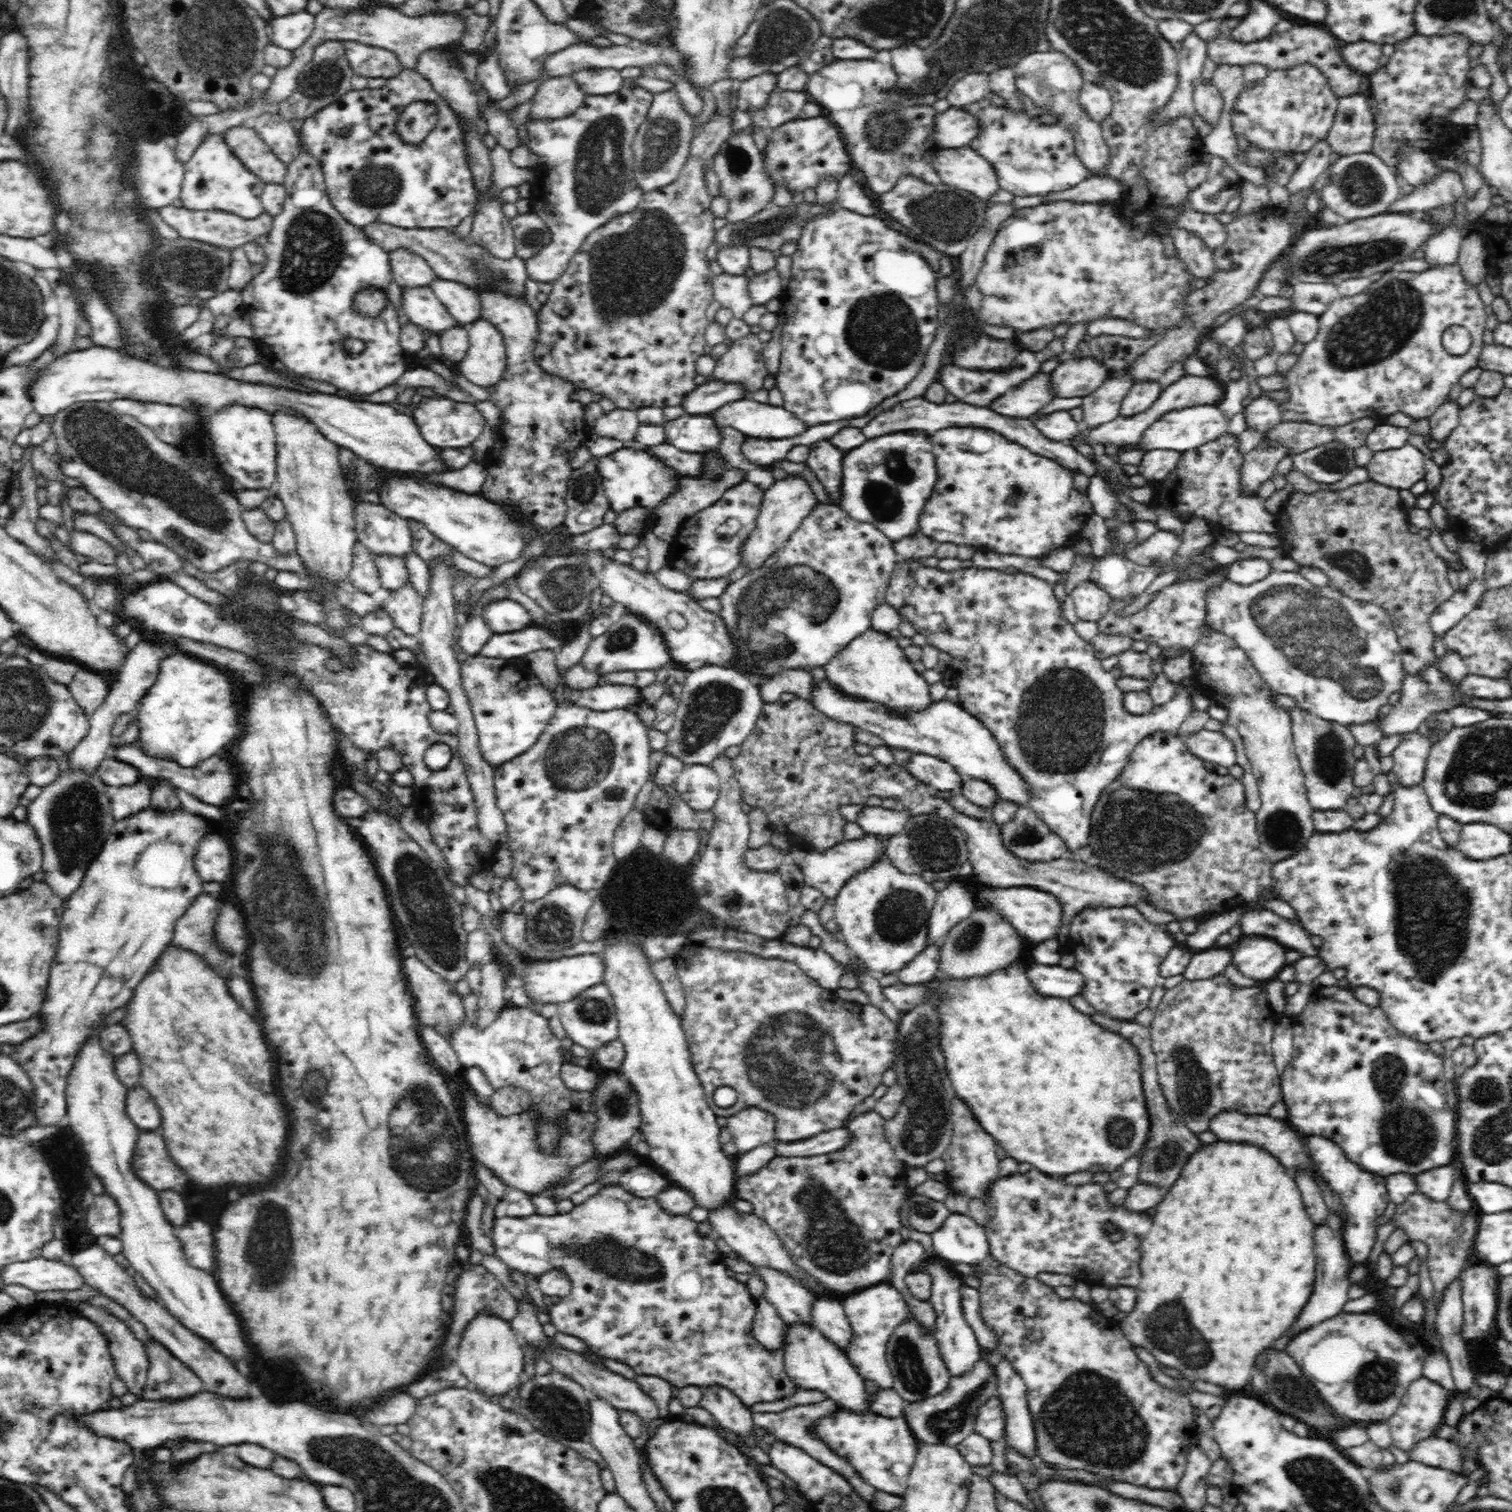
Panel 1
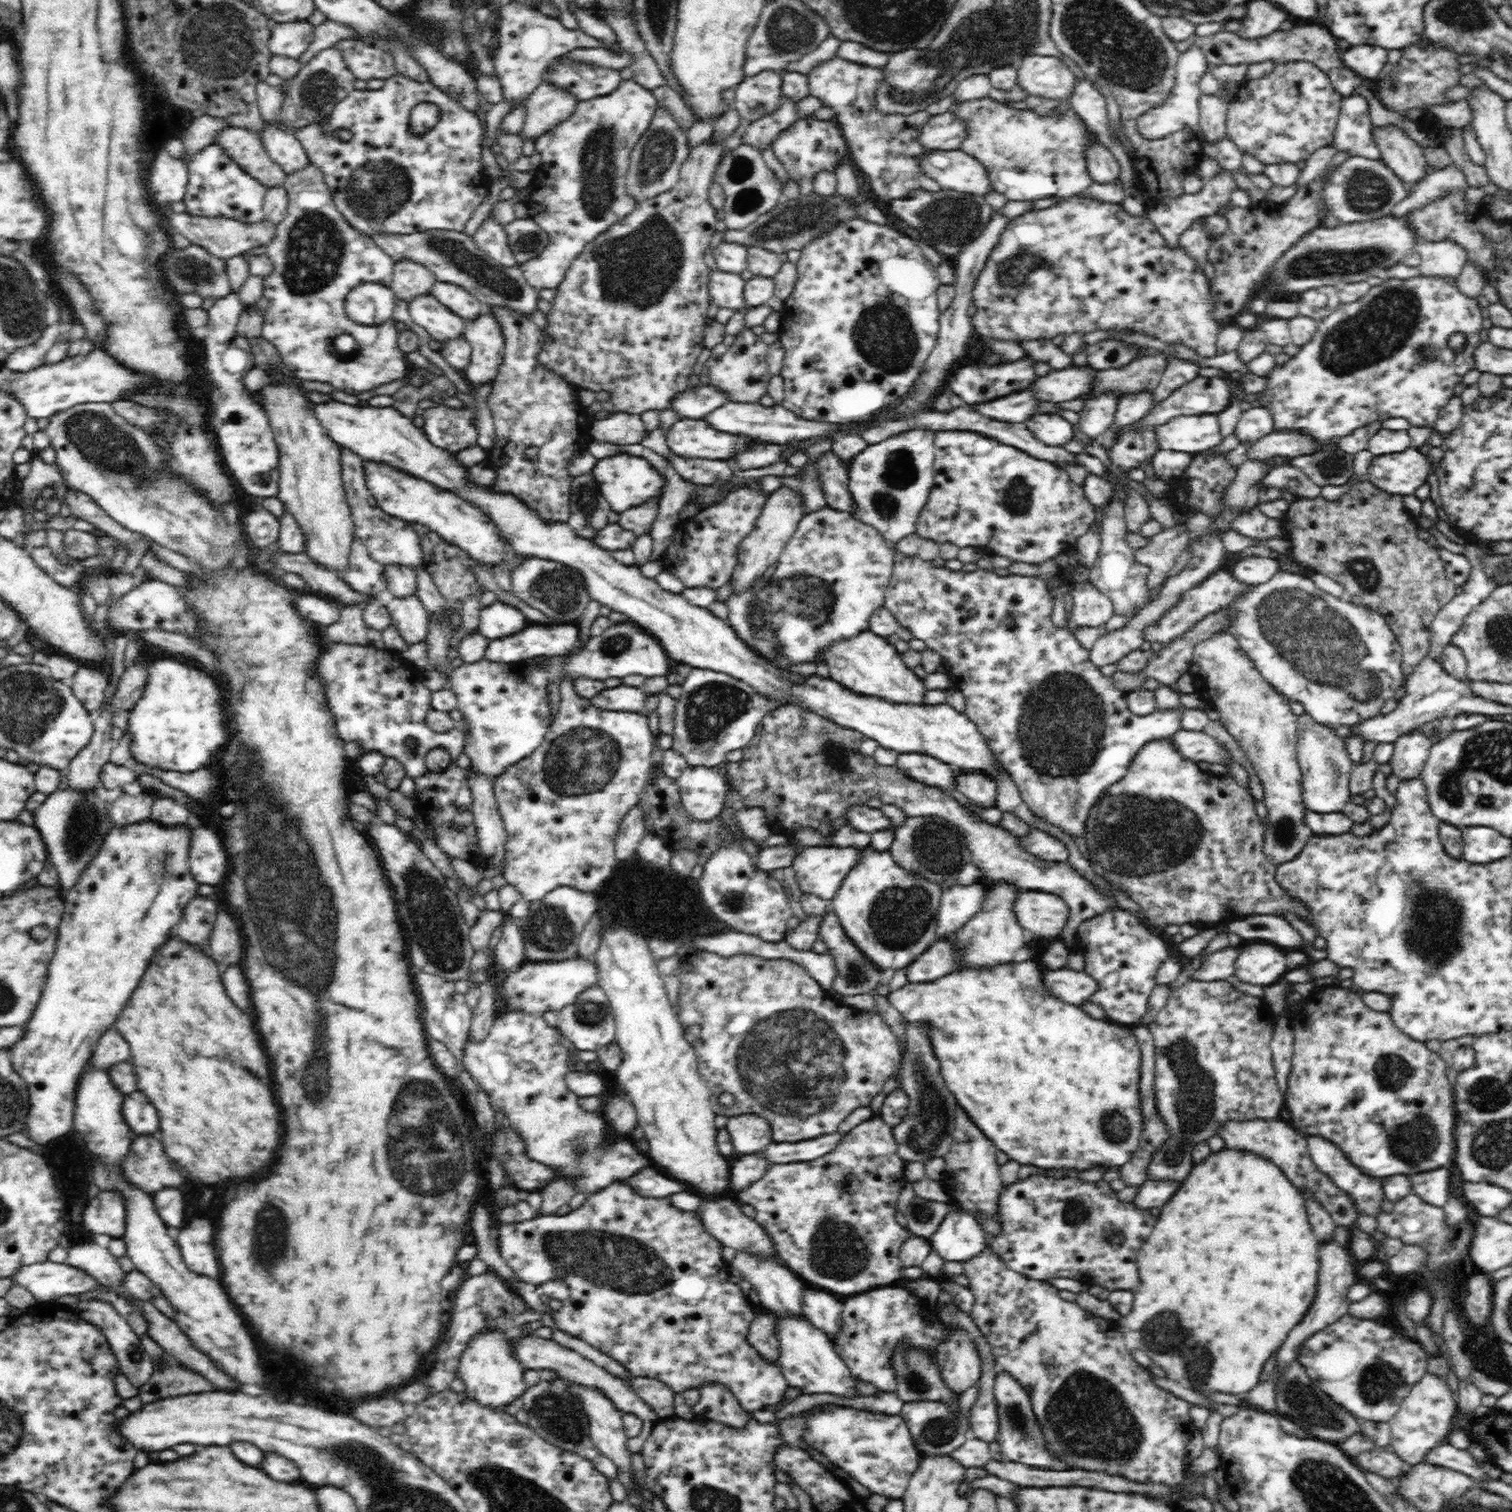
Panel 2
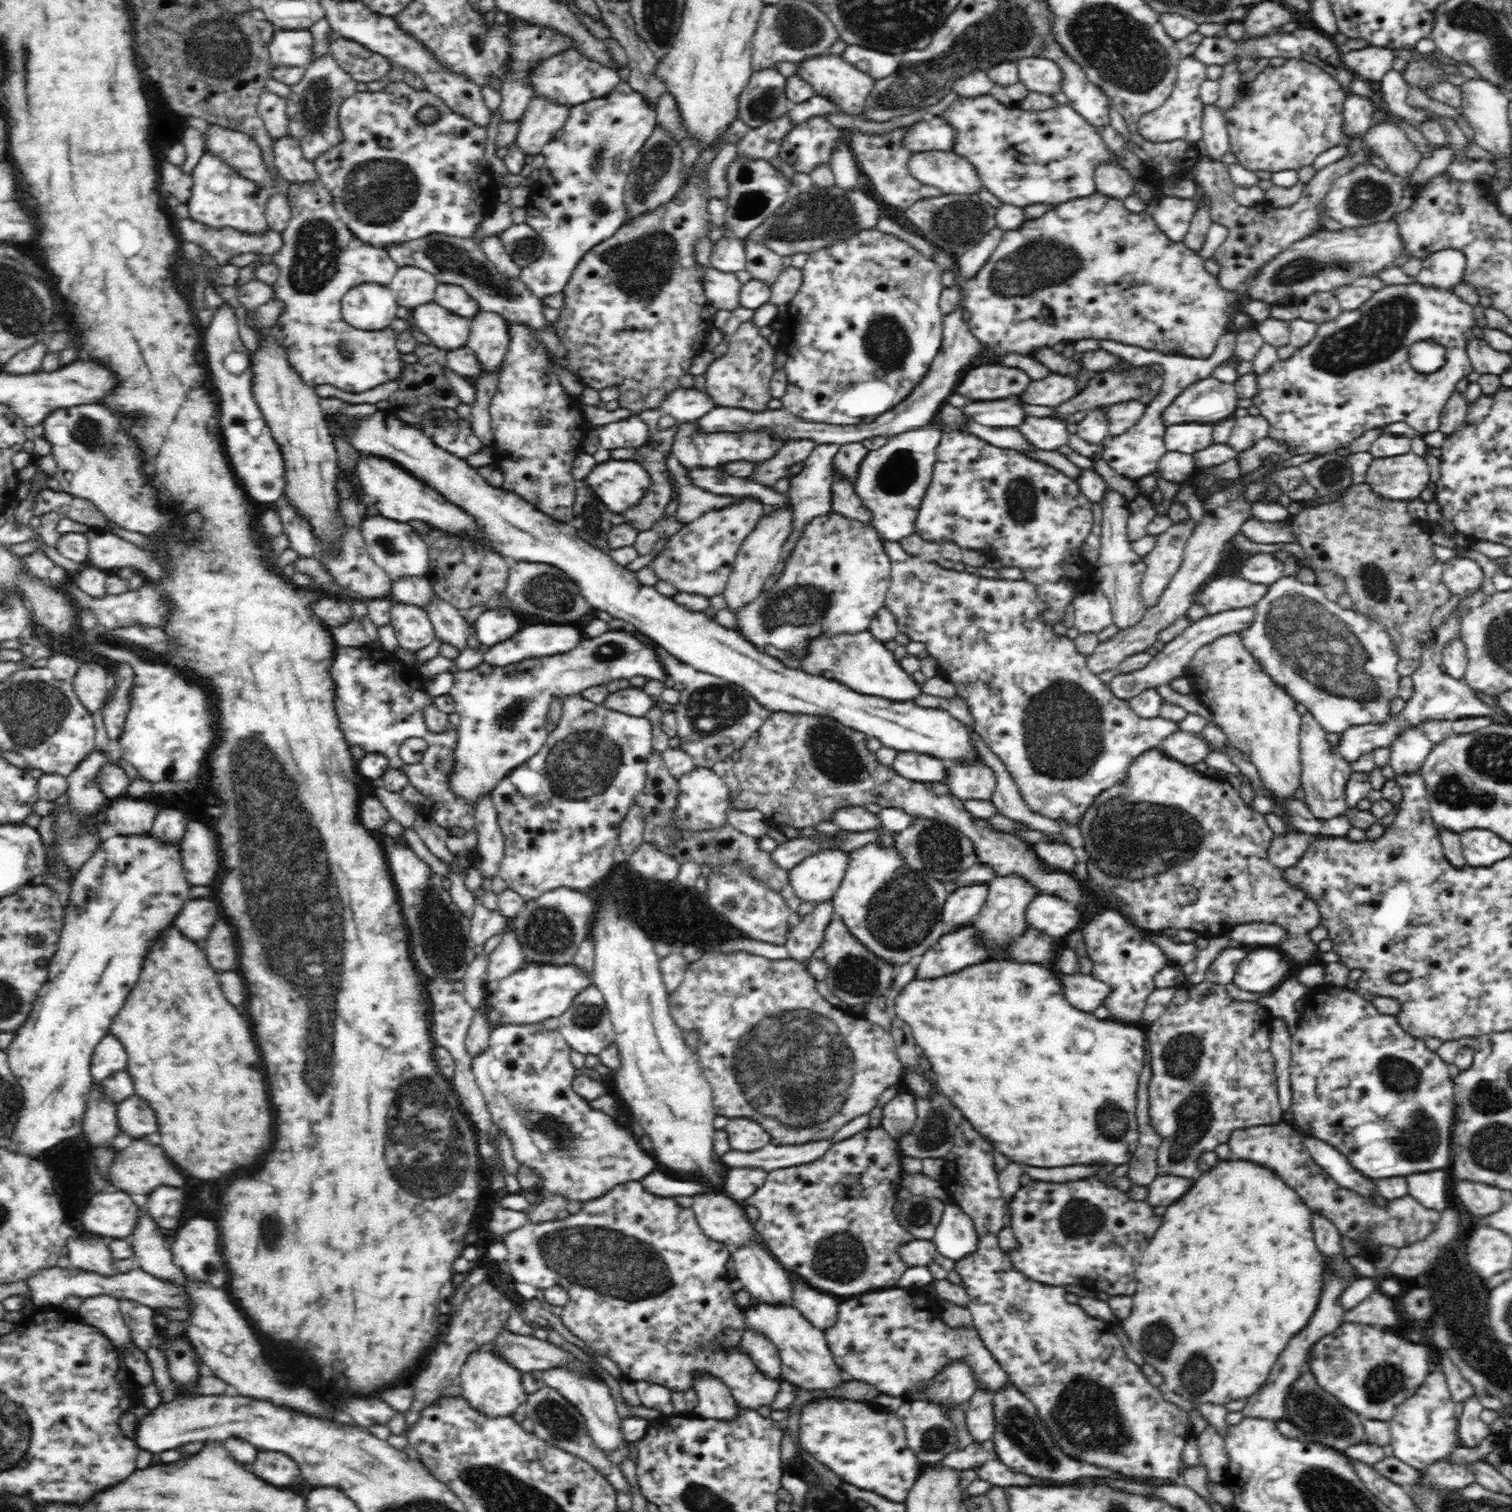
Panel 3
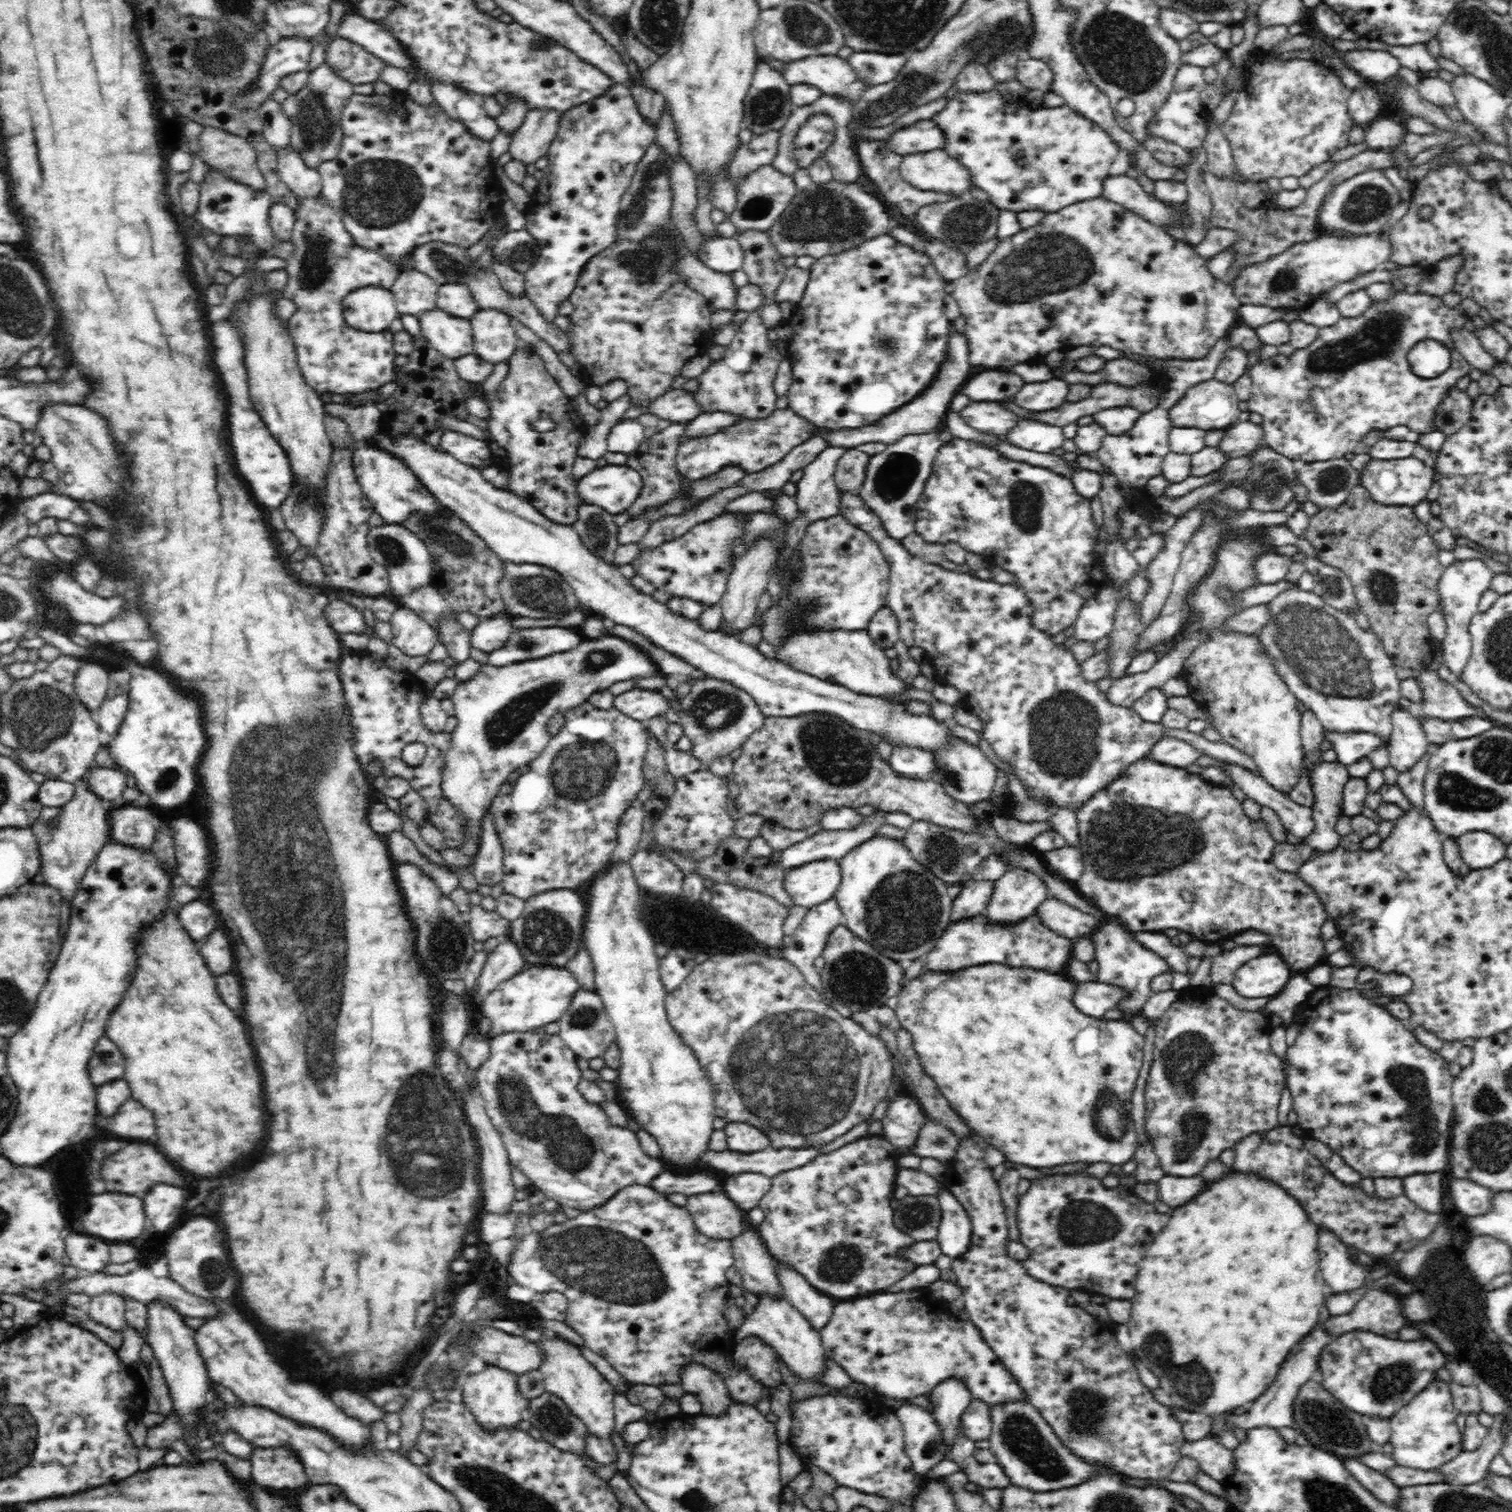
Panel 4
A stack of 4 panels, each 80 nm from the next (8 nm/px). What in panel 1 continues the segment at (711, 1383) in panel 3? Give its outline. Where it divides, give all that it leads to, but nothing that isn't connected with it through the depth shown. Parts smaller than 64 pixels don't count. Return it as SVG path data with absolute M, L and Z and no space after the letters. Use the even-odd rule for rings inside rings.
M713 1385L702 1388L702 1400L698 1407L708 1410L714 1420L721 1428L728 1428L739 1436L748 1436L754 1429L753 1412L746 1408L742 1401L731 1391L719 1385Z

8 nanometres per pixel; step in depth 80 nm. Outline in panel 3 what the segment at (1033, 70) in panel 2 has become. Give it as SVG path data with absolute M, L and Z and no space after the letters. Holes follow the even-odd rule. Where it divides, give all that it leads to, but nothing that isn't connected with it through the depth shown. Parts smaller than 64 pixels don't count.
M1040 57L1023 58L1017 61L1019 82L1029 91L1053 95L1060 92L1063 73L1060 67Z

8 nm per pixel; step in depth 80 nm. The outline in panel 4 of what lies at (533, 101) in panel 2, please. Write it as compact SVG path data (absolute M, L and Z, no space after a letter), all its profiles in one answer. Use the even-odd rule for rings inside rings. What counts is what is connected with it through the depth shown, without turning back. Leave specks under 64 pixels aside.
M529 110L520 128L511 136L507 153L526 167L547 156L549 146L559 132L560 120L561 111Z

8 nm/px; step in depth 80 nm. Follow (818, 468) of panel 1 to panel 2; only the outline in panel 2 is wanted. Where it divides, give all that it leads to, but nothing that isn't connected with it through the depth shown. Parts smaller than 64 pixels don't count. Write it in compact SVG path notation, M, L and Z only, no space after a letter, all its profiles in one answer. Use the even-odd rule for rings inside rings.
M833 451L826 453L817 464L826 495L827 506L853 515L853 498L849 492L849 469Z

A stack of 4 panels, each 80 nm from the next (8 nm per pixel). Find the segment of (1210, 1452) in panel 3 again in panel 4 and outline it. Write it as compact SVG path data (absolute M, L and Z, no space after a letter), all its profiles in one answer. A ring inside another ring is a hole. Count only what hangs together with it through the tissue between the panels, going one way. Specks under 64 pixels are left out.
M1208 1437L1197 1441L1185 1441L1178 1451L1180 1457L1194 1459L1200 1469L1219 1482L1231 1475L1236 1468L1236 1459L1232 1451Z

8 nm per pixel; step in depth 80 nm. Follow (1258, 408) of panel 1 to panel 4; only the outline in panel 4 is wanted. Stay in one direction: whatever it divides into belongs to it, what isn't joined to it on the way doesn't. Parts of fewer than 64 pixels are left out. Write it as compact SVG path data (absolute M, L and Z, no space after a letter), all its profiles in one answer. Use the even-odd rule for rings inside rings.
M1238 422L1219 440L1216 449L1228 459L1250 455L1258 446L1265 446L1263 428L1252 422Z

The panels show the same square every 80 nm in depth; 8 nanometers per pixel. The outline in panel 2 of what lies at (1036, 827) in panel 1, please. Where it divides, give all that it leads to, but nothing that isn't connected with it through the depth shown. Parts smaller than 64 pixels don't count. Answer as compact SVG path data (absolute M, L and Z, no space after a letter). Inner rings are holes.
M1036 828L1025 837L1017 838L1022 849L1027 850L1034 857L1050 862L1064 862L1068 860L1068 848L1056 837L1044 834Z

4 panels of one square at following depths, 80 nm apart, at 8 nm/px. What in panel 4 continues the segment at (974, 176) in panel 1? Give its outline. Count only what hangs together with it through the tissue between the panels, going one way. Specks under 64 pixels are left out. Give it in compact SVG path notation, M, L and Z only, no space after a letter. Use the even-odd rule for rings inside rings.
M942 149L903 155L900 174L918 190L960 196L972 189L967 167Z

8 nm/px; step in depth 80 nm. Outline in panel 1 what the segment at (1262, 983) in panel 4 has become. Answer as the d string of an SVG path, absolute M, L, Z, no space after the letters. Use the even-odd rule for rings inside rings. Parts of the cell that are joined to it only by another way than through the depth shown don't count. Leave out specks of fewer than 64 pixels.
M1244 935L1233 946L1230 947L1233 956L1233 966L1240 971L1246 978L1255 981L1270 981L1284 967L1286 963L1286 950L1283 946L1262 935Z

